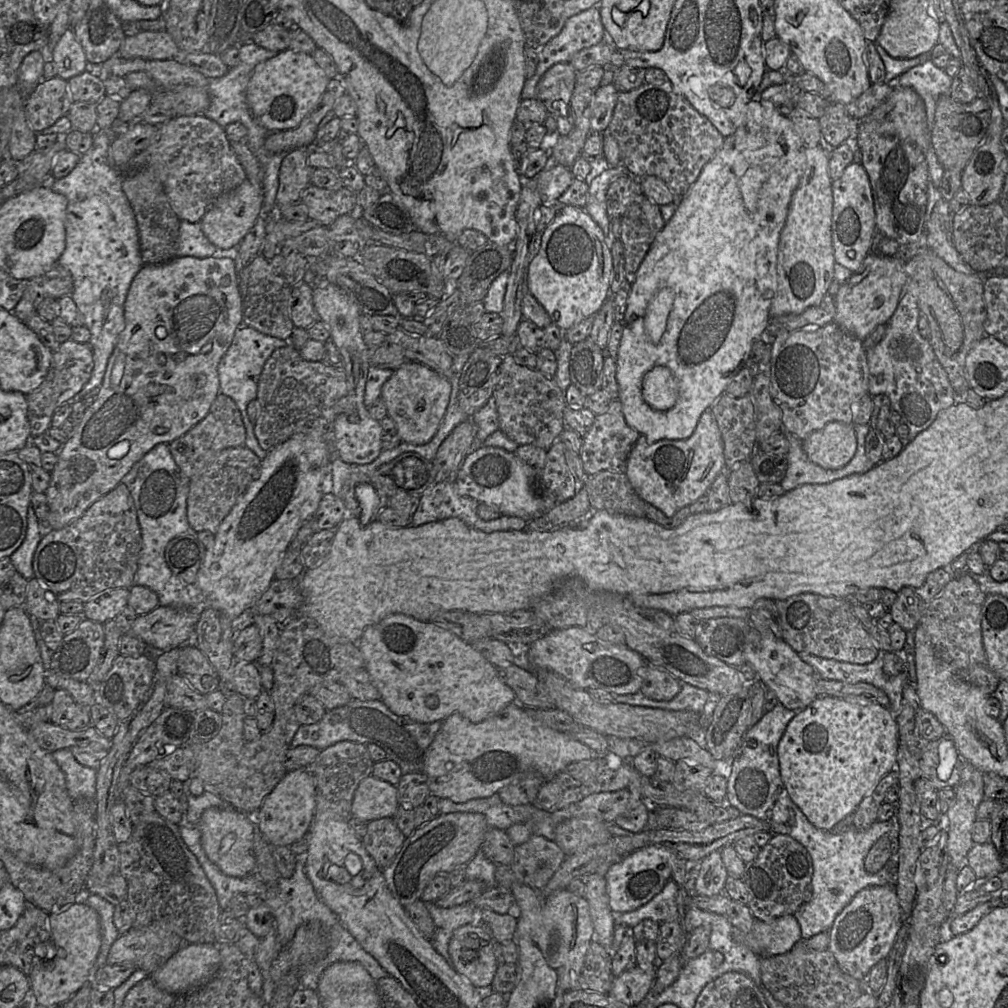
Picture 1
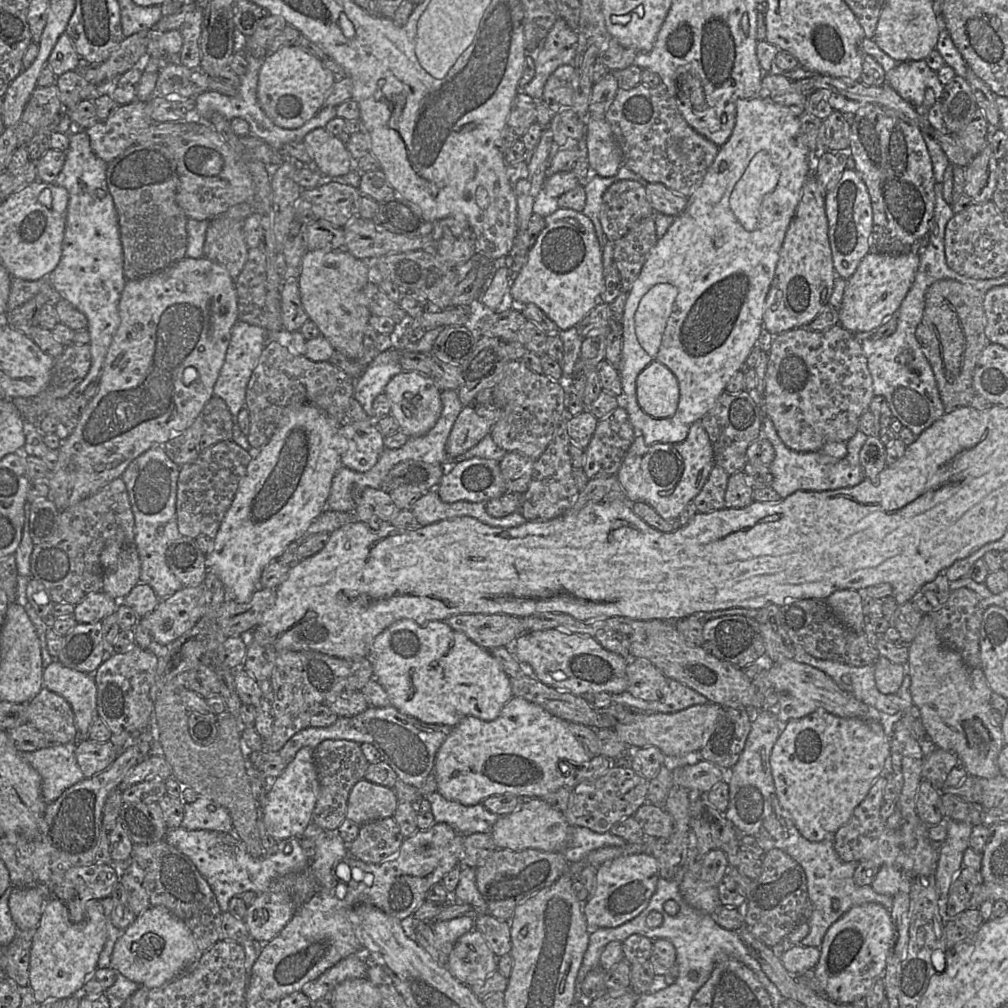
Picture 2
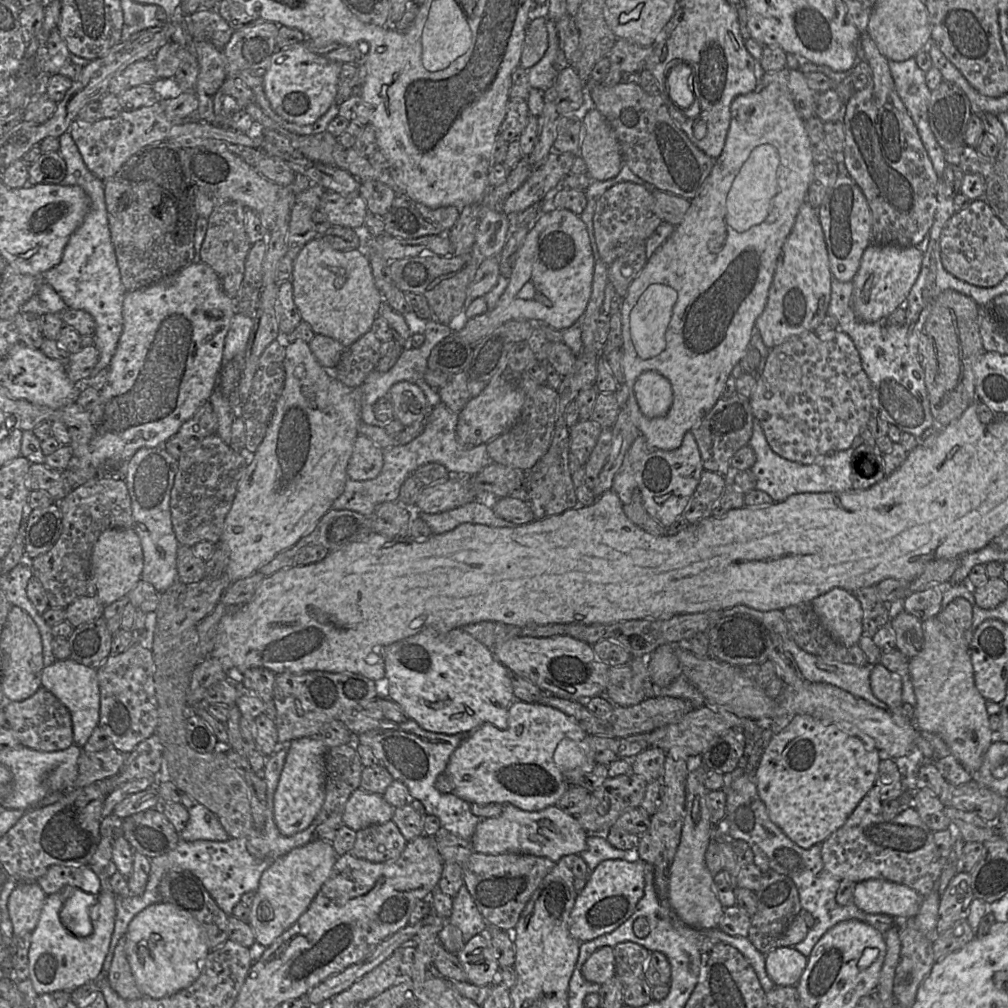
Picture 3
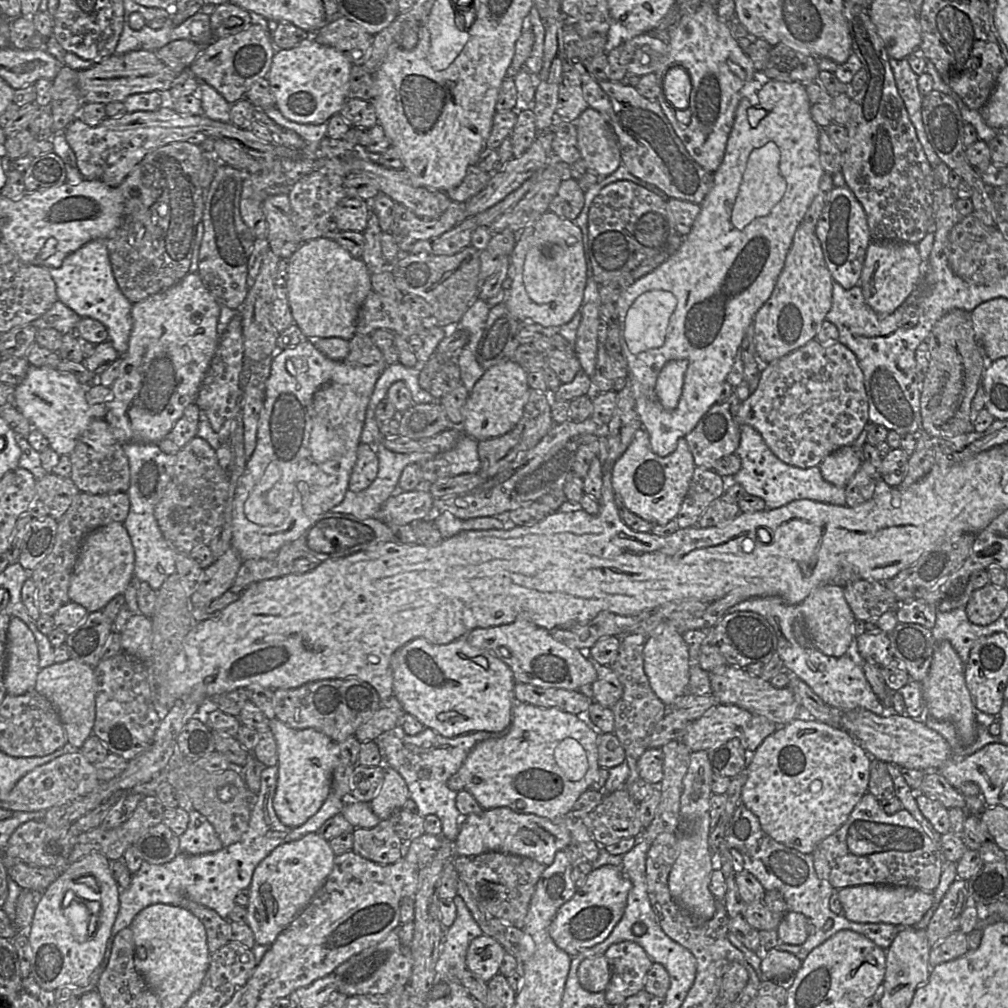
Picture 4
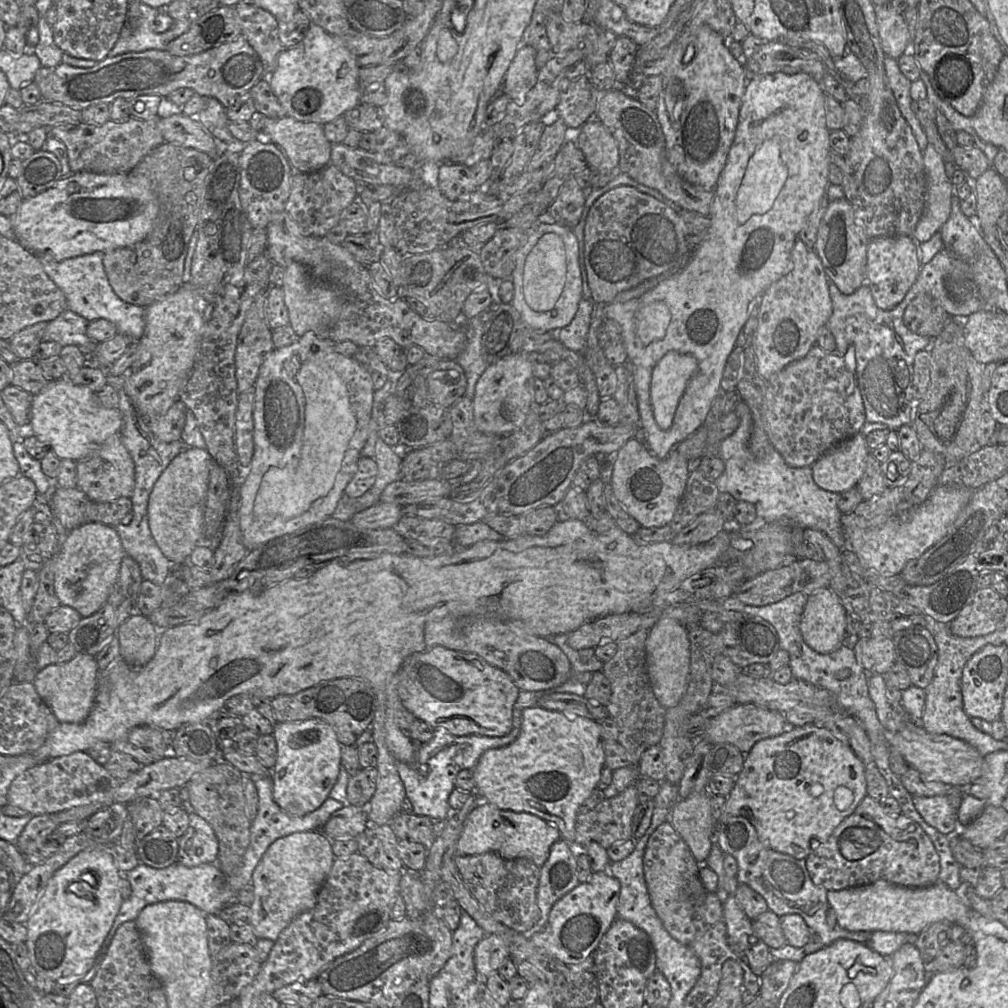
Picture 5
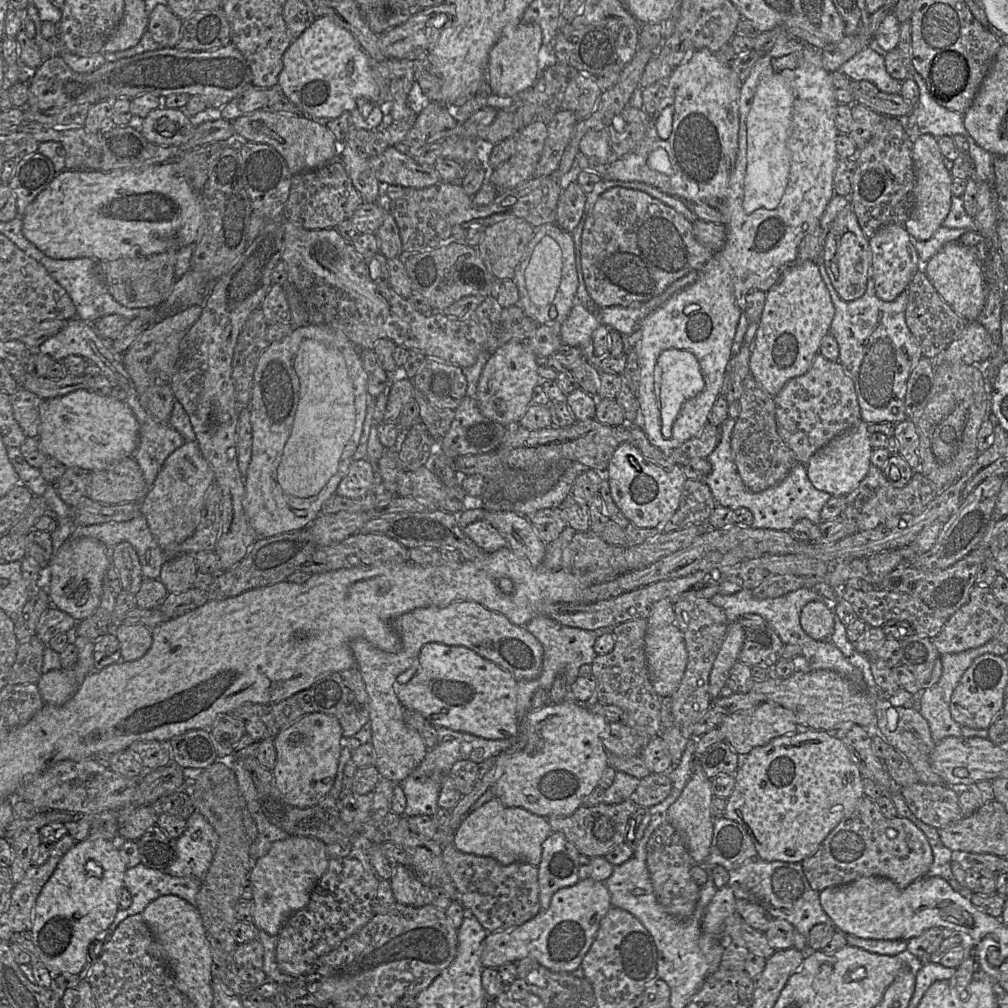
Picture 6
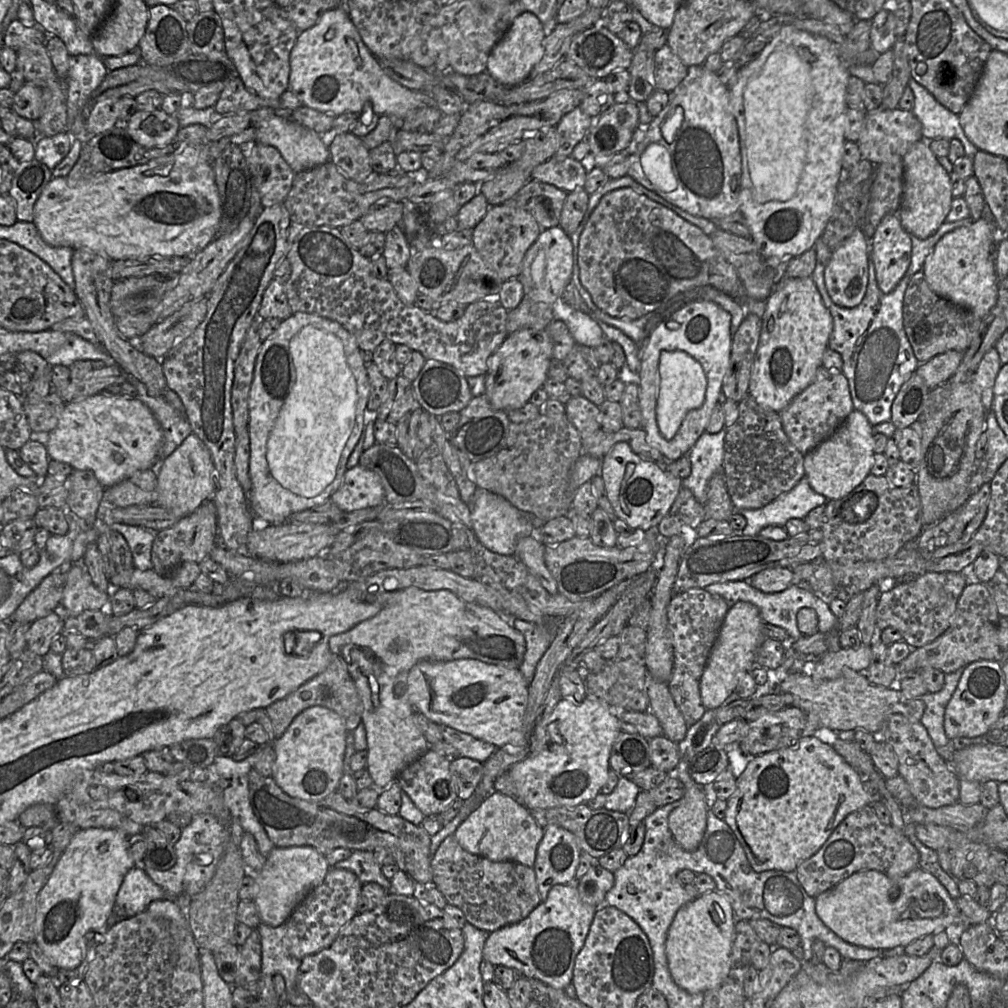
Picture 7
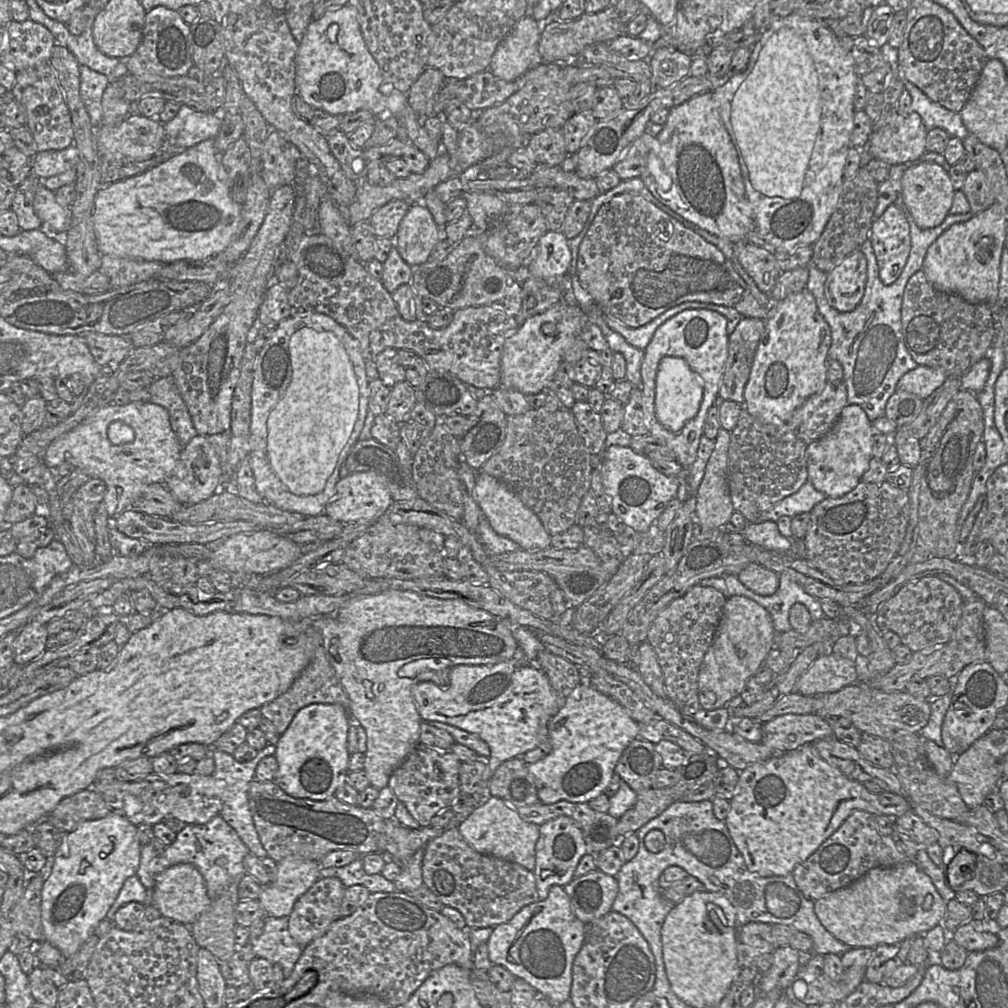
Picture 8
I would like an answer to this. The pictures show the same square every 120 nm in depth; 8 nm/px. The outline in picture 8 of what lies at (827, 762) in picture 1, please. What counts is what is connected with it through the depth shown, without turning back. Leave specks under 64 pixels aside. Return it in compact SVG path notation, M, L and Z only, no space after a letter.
M806 744L754 763L743 770L724 822L752 874L760 877L787 876L792 874L797 865L807 860L856 810L889 817L898 817L912 811L906 797L886 791L879 794L868 792L863 783L847 777L837 767L822 759L813 744Z

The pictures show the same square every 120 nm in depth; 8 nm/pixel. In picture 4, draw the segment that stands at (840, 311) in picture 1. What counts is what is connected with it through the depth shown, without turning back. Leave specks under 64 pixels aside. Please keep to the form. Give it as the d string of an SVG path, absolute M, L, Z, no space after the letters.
M871 241L868 245L859 286L866 303L878 314L893 313L920 285L924 262L916 244L908 242Z

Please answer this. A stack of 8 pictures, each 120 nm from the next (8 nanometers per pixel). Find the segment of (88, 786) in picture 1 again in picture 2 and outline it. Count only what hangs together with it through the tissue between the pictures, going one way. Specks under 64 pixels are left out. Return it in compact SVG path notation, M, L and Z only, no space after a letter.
M78 741L66 744L53 744L31 752L21 752L41 776L41 793L48 804L60 797L69 787L82 781L84 775L76 761L75 751Z

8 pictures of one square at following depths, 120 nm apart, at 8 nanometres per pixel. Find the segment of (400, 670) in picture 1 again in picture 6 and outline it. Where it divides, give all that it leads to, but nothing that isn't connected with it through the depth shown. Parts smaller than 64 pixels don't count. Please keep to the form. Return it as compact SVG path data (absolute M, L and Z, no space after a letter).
M428 643L416 658L416 667L396 680L397 696L404 708L422 714L435 727L445 727L489 740L515 739L518 681L506 670L463 646Z

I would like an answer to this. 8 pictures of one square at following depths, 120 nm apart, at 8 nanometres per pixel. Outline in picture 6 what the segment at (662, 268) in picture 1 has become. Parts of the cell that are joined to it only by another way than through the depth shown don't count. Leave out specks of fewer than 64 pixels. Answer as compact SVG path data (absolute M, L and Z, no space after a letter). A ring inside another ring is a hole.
M781 34L775 45L756 62L740 89L738 153L724 199L726 243L699 271L695 283L651 312L641 322L641 327L629 336L629 345L635 346L640 364L638 402L644 419L644 432L649 442L664 454L670 454L704 428L720 395L726 366L735 354L734 337L742 313L735 296L735 278L784 269L797 262L802 240L819 228L825 209L835 195L836 140L839 135L835 111L839 103L830 72L823 67L821 53L822 50L790 34ZM773 73L780 74L787 81L793 94L792 123L787 136L789 180L776 209L761 208L746 214L743 208L747 170L746 120L759 81ZM689 304L695 304L695 310L686 315L684 308ZM674 311L678 312L677 317L673 317ZM655 366L661 369L658 403Z

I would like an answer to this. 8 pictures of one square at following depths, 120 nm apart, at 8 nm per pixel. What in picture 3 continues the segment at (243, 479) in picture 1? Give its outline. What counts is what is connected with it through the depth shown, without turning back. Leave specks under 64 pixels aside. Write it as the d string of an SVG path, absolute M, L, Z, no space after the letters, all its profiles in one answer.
M214 434L205 437L198 445L181 455L177 464L170 493L170 513L178 543L190 547L201 541L219 543L226 515L247 467L245 457Z

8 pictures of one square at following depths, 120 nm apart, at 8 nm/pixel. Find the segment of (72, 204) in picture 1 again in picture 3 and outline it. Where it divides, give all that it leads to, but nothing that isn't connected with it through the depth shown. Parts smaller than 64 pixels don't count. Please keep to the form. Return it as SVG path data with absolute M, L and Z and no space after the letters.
M66 131L59 136L60 147L58 152L66 163L66 175L60 184L76 185L81 187L89 198L89 209L84 217L82 224L70 236L66 244L60 263L43 273L44 281L62 298L67 307L75 310L84 310L88 312L96 323L94 332L94 346L99 352L99 360L88 378L79 380L75 383L77 390L81 391L91 385L91 379L104 368L108 368L110 361L116 350L119 338L123 331L122 304L127 293L122 281L117 264L115 249L111 241L109 230L107 209L104 196L104 182L97 178L85 165L79 149L74 142L71 134Z

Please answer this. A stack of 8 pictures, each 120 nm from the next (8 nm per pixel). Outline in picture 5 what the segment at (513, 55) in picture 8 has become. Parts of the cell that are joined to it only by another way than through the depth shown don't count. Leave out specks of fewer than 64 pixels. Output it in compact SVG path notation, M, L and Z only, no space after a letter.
M532 46L518 48L504 76L502 91L519 105L536 83L538 68L535 57L536 50Z

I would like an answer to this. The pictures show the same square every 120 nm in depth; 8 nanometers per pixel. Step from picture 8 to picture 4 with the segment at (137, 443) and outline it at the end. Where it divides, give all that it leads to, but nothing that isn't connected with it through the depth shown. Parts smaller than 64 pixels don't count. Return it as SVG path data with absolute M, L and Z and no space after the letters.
M30 365L22 382L15 386L15 407L38 429L58 455L69 455L93 419L86 400L86 387L73 375L49 366Z

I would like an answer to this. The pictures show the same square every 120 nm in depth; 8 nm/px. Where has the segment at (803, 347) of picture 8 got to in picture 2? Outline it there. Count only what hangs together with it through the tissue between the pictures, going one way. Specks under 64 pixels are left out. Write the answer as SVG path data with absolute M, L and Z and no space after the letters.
M809 174L787 228L764 304L763 327L772 335L807 326L829 303L835 269L828 238L825 194L814 174Z

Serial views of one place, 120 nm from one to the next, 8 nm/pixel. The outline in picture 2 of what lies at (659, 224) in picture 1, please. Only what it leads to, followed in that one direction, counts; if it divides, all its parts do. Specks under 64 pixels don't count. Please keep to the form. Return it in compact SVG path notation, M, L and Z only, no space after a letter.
M654 213L614 242L613 260L620 273L622 292L629 292L658 237Z

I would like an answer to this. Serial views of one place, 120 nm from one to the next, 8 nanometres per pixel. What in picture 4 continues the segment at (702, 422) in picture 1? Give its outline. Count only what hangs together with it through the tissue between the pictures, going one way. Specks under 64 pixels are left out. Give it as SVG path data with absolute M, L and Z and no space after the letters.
M639 428L622 456L612 468L612 487L625 506L653 525L666 525L676 518L688 492L696 465L685 437L678 439L676 449L661 457L652 451L649 434Z

